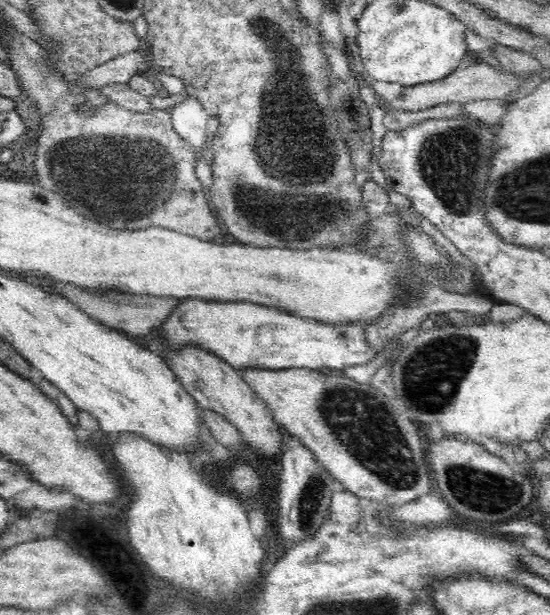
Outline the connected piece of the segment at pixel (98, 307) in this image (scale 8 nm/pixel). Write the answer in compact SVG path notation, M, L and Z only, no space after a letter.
M27 276L26 279L31 279L46 290L66 298L95 321L99 321L101 324L107 325L112 329L122 330L123 333L127 333L131 338L149 335L151 328L161 326L173 312L175 306L181 304L181 299L175 297L123 293L123 291L117 291L117 289L111 289L110 291L89 291L65 281L49 279L49 277L41 277L38 280L38 278Z

